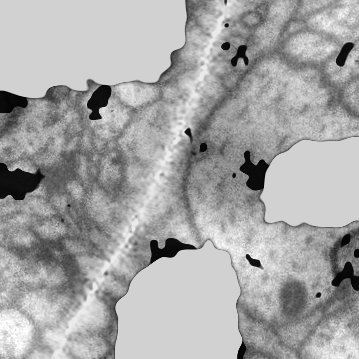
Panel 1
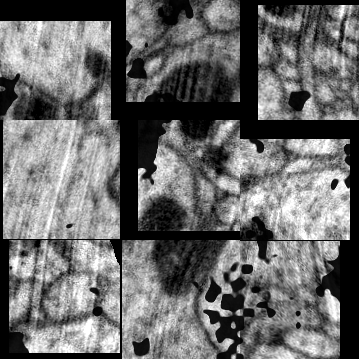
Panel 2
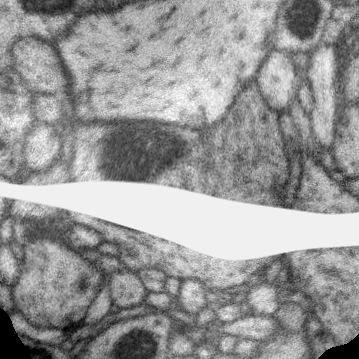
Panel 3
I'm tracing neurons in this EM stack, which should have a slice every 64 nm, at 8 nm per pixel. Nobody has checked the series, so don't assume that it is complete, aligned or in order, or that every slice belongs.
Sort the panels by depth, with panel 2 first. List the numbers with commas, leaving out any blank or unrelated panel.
2, 3, 1

